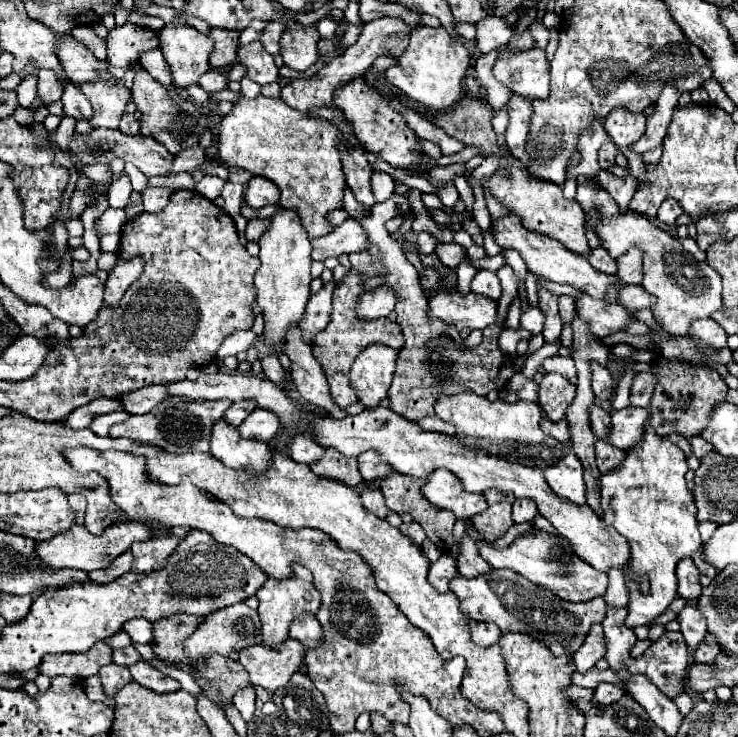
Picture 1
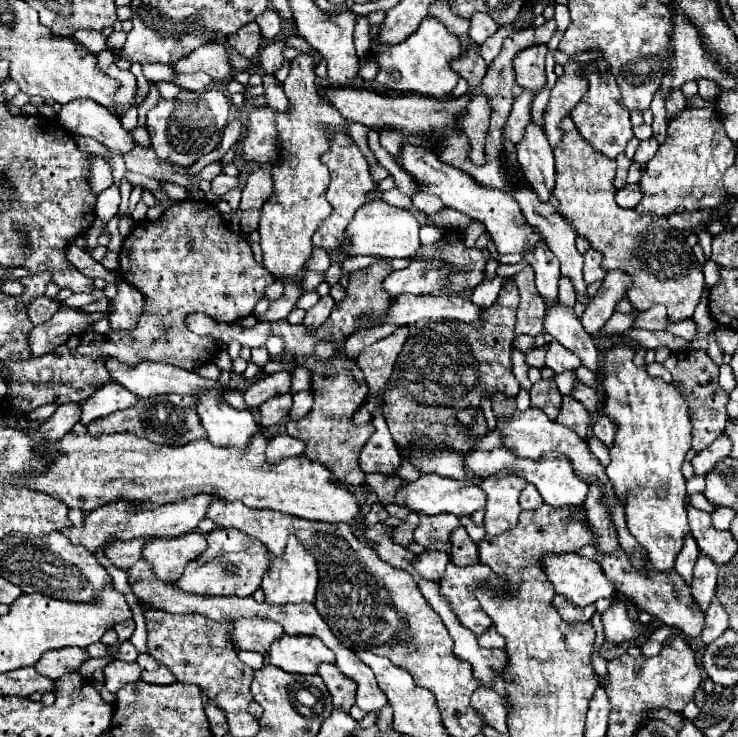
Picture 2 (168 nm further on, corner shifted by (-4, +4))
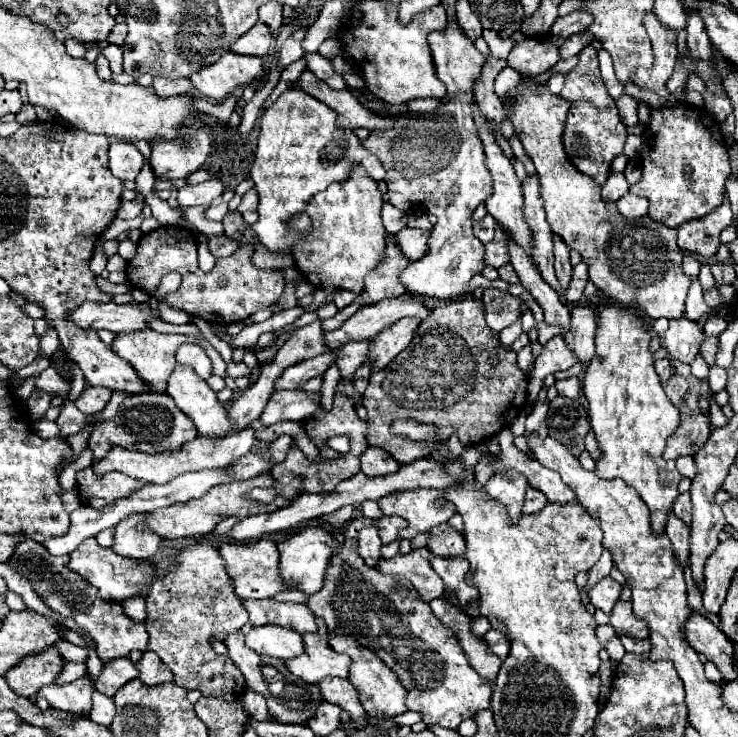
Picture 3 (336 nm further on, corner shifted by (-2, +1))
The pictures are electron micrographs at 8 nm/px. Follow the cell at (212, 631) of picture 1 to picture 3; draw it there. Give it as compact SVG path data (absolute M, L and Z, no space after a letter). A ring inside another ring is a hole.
M255 626L247 634L247 646L253 648L257 654L267 654L273 658L289 660L305 652L303 638L299 632L287 626Z

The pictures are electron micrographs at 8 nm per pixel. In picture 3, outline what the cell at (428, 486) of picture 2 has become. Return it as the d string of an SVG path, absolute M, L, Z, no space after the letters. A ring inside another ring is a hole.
M417 488L409 492L389 494L377 500L377 504L383 510L383 514L387 516L397 514L407 520L407 528L399 530L399 538L411 540L419 532L427 532L429 528L447 522L455 514L453 506L437 502L439 496L441 496L441 490Z

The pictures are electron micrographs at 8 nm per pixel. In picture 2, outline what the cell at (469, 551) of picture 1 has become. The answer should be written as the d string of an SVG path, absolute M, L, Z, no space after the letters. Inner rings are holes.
M459 527L453 531L451 535L451 563L457 567L467 567L467 565L477 565L479 563L479 549L477 545L471 541L469 533L465 531L465 527Z

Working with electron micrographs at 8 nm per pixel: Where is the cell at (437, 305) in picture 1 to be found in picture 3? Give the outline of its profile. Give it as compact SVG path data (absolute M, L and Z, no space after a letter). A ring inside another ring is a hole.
M389 298L375 304L365 304L357 314L345 320L337 330L325 332L325 346L329 350L337 350L347 342L357 340L373 340L385 326L397 322L405 316L427 318L429 310L415 300L403 302L401 298Z

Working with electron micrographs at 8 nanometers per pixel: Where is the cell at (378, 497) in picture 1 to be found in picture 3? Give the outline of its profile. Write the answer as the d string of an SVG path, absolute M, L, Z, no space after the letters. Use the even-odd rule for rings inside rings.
M367 528L359 532L359 540L357 540L357 550L361 554L361 558L365 560L367 566L377 566L379 558L381 558L381 538L377 534L377 530Z

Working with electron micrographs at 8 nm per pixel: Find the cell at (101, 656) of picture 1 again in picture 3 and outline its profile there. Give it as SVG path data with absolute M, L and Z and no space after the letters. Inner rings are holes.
M51 646L23 658L17 666L13 666L13 670L9 670L9 674L5 674L5 680L17 696L35 696L37 690L55 682L63 664L61 654L57 654L55 646Z

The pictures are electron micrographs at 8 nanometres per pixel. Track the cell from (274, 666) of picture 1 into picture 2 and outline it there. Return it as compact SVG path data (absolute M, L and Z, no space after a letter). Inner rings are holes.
M283 635L279 637L273 645L271 645L271 651L269 651L269 661L271 665L287 671L287 673L317 673L317 665L323 663L323 661L329 661L333 663L335 661L335 655L329 647L325 647L317 637L307 637L307 635Z

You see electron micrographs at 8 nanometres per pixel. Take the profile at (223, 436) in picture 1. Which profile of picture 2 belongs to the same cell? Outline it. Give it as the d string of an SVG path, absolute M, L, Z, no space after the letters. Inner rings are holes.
M203 391L199 399L199 419L209 435L209 441L217 447L233 447L241 453L249 447L259 425L251 411L239 411L217 399L217 391Z

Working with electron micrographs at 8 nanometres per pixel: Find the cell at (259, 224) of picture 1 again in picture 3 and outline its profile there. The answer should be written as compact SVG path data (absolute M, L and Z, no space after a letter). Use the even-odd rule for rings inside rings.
M229 210L229 212L225 214L225 218L223 218L223 226L225 226L225 236L233 238L233 234L237 232L237 228L247 226L247 224L243 222L243 218L241 218L241 214L239 214L239 212Z

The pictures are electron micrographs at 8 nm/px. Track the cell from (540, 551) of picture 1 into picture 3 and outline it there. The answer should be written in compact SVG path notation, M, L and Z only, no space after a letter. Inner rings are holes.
M605 578L601 580L593 590L587 592L589 594L589 600L595 608L603 610L605 614L611 614L613 610L613 604L619 600L621 596L621 584L617 584L615 580L611 578Z

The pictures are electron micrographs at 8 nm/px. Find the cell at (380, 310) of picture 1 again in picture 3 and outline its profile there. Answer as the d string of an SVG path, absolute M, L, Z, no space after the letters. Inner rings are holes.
M449 20L449 22L445 24L445 30L431 32L431 34L429 34L429 48L431 48L431 54L433 54L435 74L437 74L437 78L439 78L443 84L447 84L447 96L445 96L445 100L439 104L439 108L435 108L433 112L429 112L427 118L411 118L411 112L403 112L403 114L397 116L397 120L393 122L393 128L391 128L391 130L373 130L373 132L369 134L369 138L367 138L365 142L361 142L361 144L363 144L371 154L375 154L375 156L379 158L379 162L383 164L383 168L385 168L385 182L387 182L387 186L389 186L389 202L391 202L395 208L399 208L399 210L409 215L415 214L418 210L423 210L425 214L435 214L435 216L437 216L437 224L435 224L435 228L433 228L433 232L431 232L431 238L429 238L429 254L427 254L425 258L417 260L417 262L411 262L411 264L405 268L405 272L401 272L401 282L407 286L409 294L423 294L423 296L429 296L431 300L457 300L457 298L463 296L463 292L465 292L465 288L467 288L467 282L469 282L475 274L481 274L481 270L483 270L483 266L485 266L485 264L483 264L483 248L485 248L485 246L483 246L483 244L473 236L473 232L471 232L471 214L473 214L473 210L475 210L481 202L485 202L485 198L489 198L489 194L491 194L491 178L489 178L489 170L487 170L487 166L485 166L483 146L481 146L479 134L477 134L477 130L475 130L473 116L471 116L473 82L475 82L475 78L481 74L481 66L483 66L483 62L485 62L485 56L475 50L473 42L471 42L469 38L465 38L465 34L461 34L461 28L459 28L457 20Z

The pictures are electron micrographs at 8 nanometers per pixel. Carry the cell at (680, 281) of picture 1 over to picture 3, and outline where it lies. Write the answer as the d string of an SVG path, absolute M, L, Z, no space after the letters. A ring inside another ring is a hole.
M521 78L517 84L517 94L511 96L513 108L507 110L507 120L513 122L513 130L519 136L527 156L533 160L541 184L541 198L545 200L545 212L547 222L555 234L561 236L561 240L571 248L577 250L583 258L583 262L589 268L589 280L611 300L619 304L635 306L641 314L649 318L681 318L685 312L685 298L687 290L691 286L691 280L683 274L681 258L677 246L677 232L673 228L667 228L665 224L645 216L641 220L627 220L619 214L615 204L605 204L599 196L597 186L593 186L593 178L585 178L585 174L577 174L573 166L569 166L569 158L565 158L565 152L561 148L561 128L565 126L569 102L557 94L553 94L543 84L533 84L527 78Z

